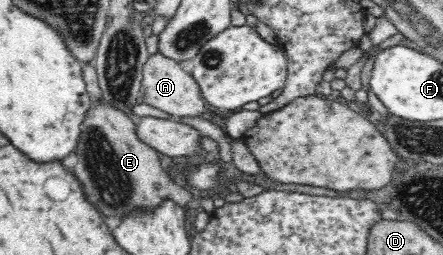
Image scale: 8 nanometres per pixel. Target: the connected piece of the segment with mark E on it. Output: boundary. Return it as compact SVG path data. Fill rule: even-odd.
M100 100L98 104L92 104L92 109L89 110L82 128L82 136L78 140L76 154L76 180L82 184L86 200L102 216L123 220L126 216L134 215L134 212L137 212L138 215L148 215L168 200L184 207L192 198L189 188L184 189L176 184L168 170L162 166L160 151L140 140L134 121L121 110L109 108L103 100Z

